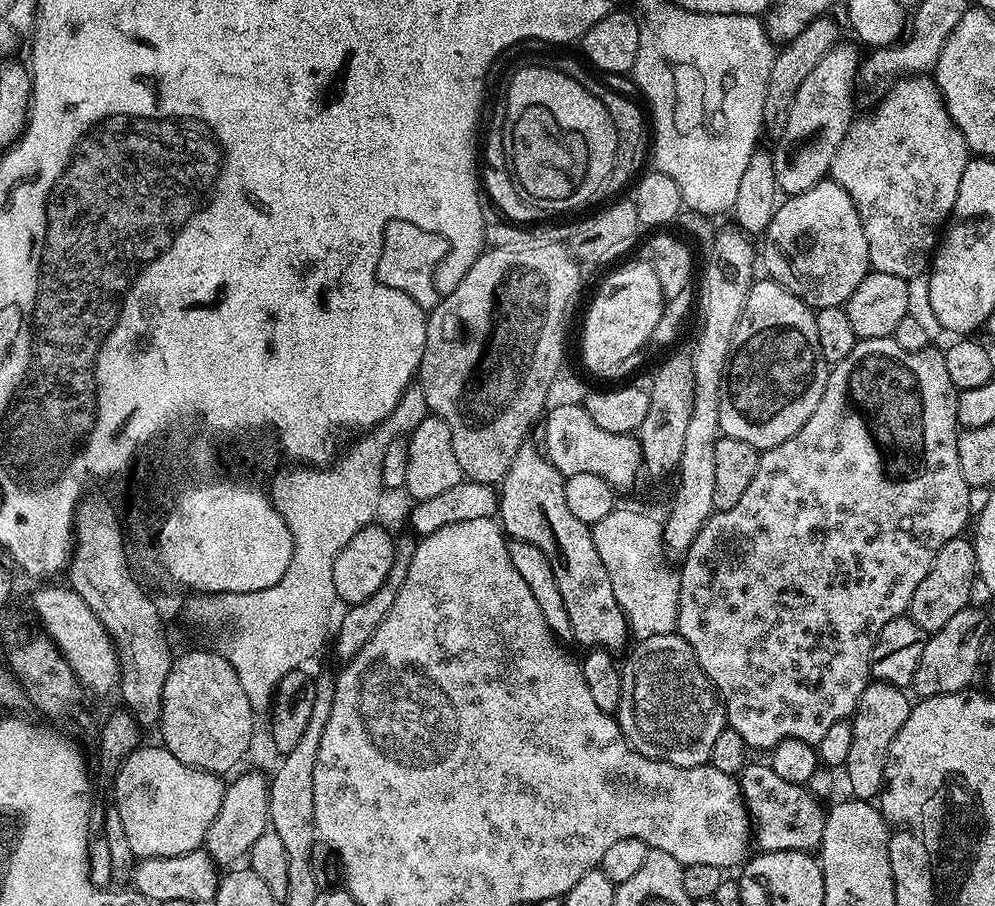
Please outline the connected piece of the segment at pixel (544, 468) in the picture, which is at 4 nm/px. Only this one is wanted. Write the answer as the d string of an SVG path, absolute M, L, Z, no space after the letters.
M525 442L514 454L514 462L510 462L510 470L506 470L502 483L498 488L498 523L511 539L525 540L542 552L550 570L554 572L554 582L558 582L558 594L562 594L562 606L566 606L566 614L570 614L572 640L581 644L581 649L607 648L617 650L630 640L628 620L622 614L622 608L614 598L614 586L610 586L610 574L606 574L606 566L602 566L602 558L598 558L598 550L594 550L594 538L591 527L578 518L574 518L570 506L566 506L566 477L551 464L539 447Z

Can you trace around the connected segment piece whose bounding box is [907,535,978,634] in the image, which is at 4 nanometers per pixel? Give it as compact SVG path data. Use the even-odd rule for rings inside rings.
M963 535L955 536L936 551L936 557L926 578L918 582L918 588L910 598L907 615L925 634L942 630L942 626L946 626L946 622L950 622L950 618L954 618L958 610L969 607L972 583L975 585L977 580L976 555L972 549L971 539Z

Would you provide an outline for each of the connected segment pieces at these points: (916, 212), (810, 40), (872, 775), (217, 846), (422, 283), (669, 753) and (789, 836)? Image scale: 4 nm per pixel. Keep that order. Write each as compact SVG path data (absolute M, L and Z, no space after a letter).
M917 74L911 78L897 79L888 90L889 92L884 96L884 101L873 110L872 117L869 120L862 121L861 124L860 121L853 123L852 127L848 129L846 138L842 138L842 142L832 159L830 179L838 186L842 186L842 190L846 190L846 194L850 194L854 206L858 210L858 214L862 220L862 226L866 232L868 262L871 271L907 278L910 276L919 276L929 267L930 257L942 232L941 225L951 217L952 207L958 198L958 182L962 182L962 170L966 170L966 166L968 165L970 149L966 138L958 130L958 126L952 123L948 108L944 105L944 97L940 95L940 90L936 86L935 79L929 78L924 74Z
M828 14L820 16L814 22L810 22L810 26L806 26L806 30L802 30L802 34L798 34L798 38L794 38L777 51L774 67L770 69L770 86L766 86L766 103L762 106L764 132L767 135L770 134L769 137L780 136L782 130L786 130L786 117L790 114L790 106L798 95L802 81L809 76L810 70L814 70L814 66L818 66L818 62L822 62L825 54L841 39L840 28L831 20L832 18Z
M869 682L858 698L856 710L850 717L850 752L842 765L843 771L848 771L848 788L852 791L849 793L857 800L868 802L879 797L884 786L884 759L888 756L888 748L913 706L907 695L909 693L905 689L895 688L892 684Z
M244 772L225 787L222 806L218 806L218 814L214 814L214 822L210 822L210 830L206 830L202 845L203 851L217 866L232 866L243 861L254 842L269 831L268 782L265 773L263 776L260 772Z
M391 219L383 228L376 280L406 294L409 301L419 305L425 312L431 311L440 299L434 282L434 268L445 261L449 251L448 240L437 232L424 230L405 219Z
M678 634L646 638L635 646L637 648L629 654L628 661L623 661L620 669L622 698L618 702L618 710L614 713L629 746L646 758L670 762L683 768L708 763L710 749L726 726L726 717L724 705L700 668L694 650L690 650L690 646Z
M749 762L738 777L740 793L744 795L744 807L748 809L754 844L760 852L795 852L811 853L819 849L824 829L825 807L803 784L786 782L778 778L767 762Z

